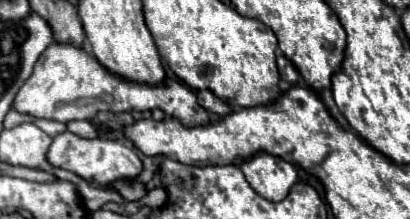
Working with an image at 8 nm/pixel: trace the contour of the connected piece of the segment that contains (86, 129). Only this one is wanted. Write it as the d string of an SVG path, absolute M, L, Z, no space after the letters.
M69 121L65 125L67 125L67 131L75 133L79 137L85 137L85 139L93 139L93 137L101 135L99 127L93 121Z

